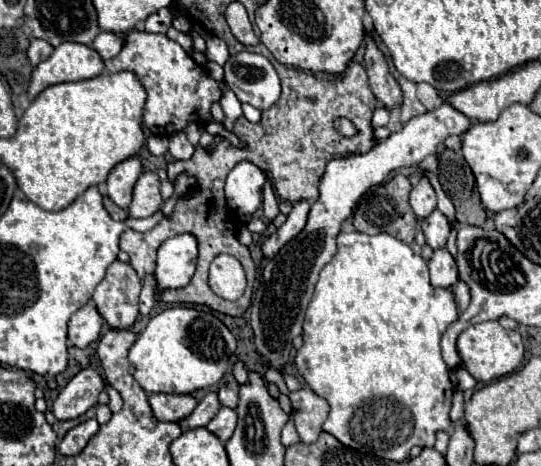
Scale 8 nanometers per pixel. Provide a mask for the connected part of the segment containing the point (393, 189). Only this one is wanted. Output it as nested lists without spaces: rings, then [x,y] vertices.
[[[397,174],[391,180],[387,180],[385,184],[375,186],[373,190],[369,190],[361,198],[361,202],[353,214],[353,226],[365,234],[387,232],[405,244],[413,244],[415,228],[417,228],[417,216],[409,206],[409,192],[411,192],[411,182],[403,174]]]

